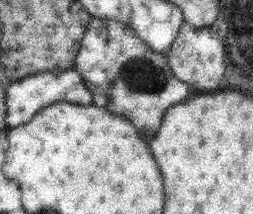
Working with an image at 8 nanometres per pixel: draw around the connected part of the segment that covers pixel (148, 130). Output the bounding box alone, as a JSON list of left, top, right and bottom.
[74,18,194,141]

